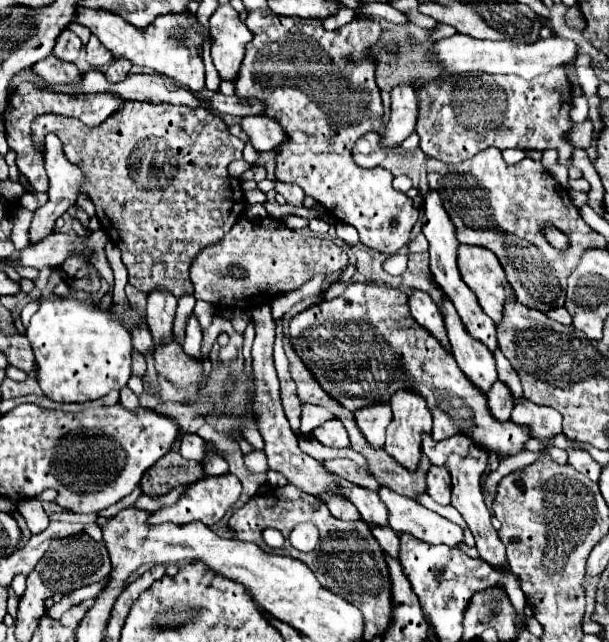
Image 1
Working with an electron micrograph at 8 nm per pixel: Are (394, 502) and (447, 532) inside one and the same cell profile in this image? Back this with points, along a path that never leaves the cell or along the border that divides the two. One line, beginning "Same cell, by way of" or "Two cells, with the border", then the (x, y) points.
Same cell, by way of (414, 508)

